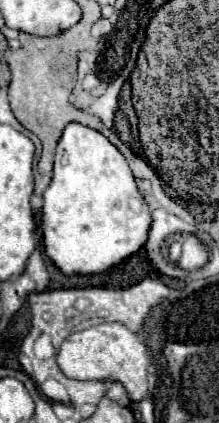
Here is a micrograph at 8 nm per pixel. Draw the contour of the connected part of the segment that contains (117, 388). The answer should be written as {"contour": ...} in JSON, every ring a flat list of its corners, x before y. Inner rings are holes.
{"contour":[[112,382,108,388,108,398,114,400,120,406,130,406,130,398,126,394,126,388,120,382]]}

